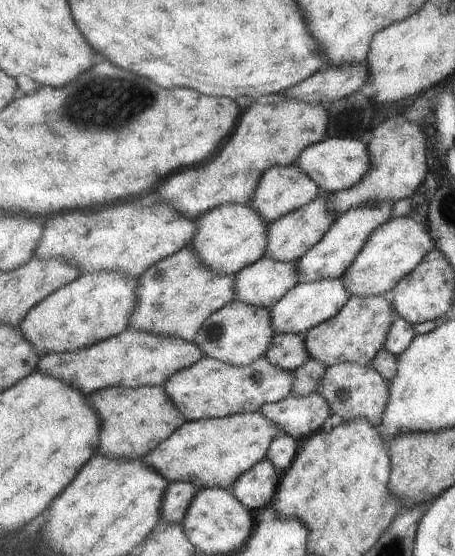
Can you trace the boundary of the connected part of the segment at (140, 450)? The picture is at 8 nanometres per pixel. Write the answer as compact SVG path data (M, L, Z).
M164 385L137 389L112 387L93 393L88 400L101 420L99 453L109 459L143 460L152 449L156 450L187 422L178 405L169 397Z

